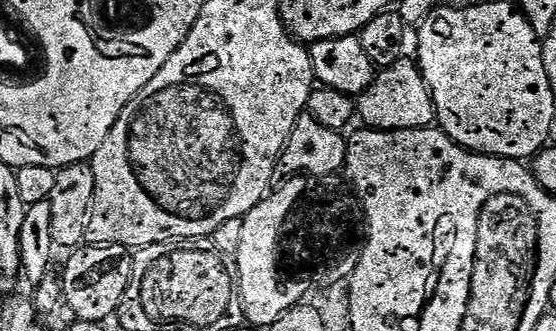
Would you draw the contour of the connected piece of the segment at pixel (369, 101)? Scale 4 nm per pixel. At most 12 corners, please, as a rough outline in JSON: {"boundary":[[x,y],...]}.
{"boundary":[[417,61],[379,69],[357,99],[361,125],[425,130],[434,101]]}

